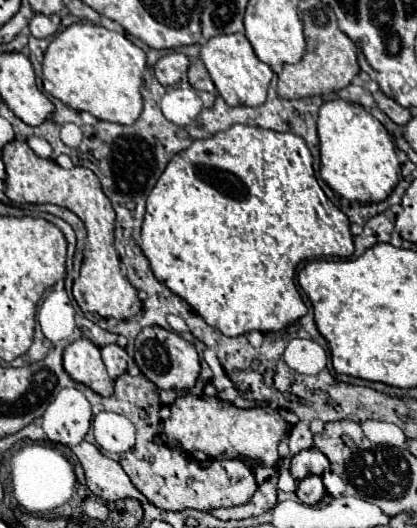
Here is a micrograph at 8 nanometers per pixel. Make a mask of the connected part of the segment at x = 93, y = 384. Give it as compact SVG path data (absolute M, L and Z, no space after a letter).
M86 338L72 342L64 350L64 370L72 380L92 388L100 396L114 394L114 380L110 380L106 372L106 366L100 358L100 348Z

